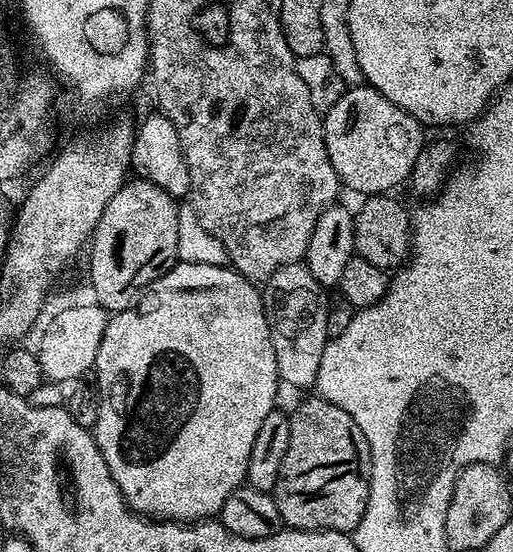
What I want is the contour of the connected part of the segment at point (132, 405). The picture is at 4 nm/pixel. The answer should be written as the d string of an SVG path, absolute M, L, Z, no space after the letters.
M179 261L169 269L163 270L162 274L138 296L134 306L126 308L125 311L113 312L107 318L104 341L100 341L100 353L96 353L92 375L95 375L93 378L96 380L98 393L98 416L92 434L108 465L108 473L112 473L112 481L116 481L130 510L151 519L181 524L206 521L217 516L230 494L246 483L248 457L252 457L256 433L260 433L264 417L268 417L268 413L275 410L277 403L274 402L278 399L278 387L280 388L276 349L272 349L272 337L262 308L259 288L229 266L217 267Z

